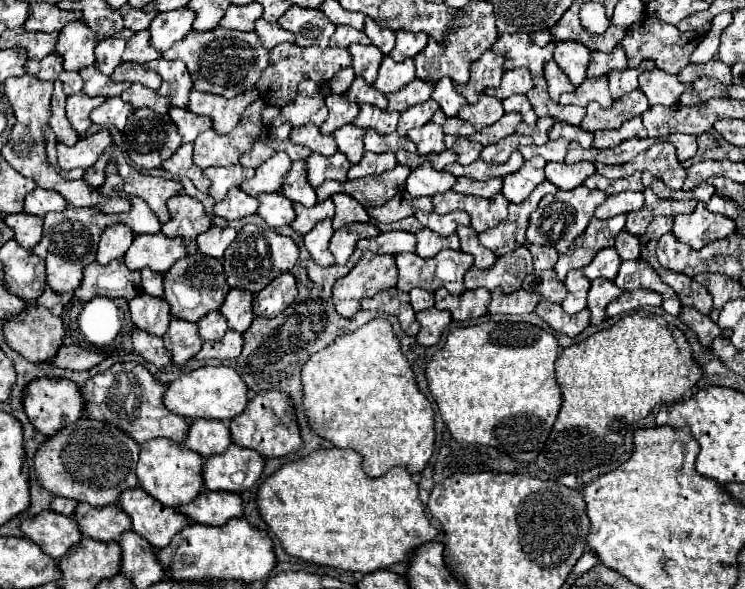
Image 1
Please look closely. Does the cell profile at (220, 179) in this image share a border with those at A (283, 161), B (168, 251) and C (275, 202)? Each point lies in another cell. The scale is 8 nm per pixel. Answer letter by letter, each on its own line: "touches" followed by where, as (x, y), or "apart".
A: touches (247, 178)
B: apart
C: apart

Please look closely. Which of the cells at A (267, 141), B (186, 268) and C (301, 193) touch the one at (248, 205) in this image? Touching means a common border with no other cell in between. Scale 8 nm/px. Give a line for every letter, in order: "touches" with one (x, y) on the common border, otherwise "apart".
A: apart
B: apart
C: apart

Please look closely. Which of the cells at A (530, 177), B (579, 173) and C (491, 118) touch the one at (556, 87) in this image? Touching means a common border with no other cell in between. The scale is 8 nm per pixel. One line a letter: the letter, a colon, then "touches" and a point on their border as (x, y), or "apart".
A: apart
B: apart
C: apart

